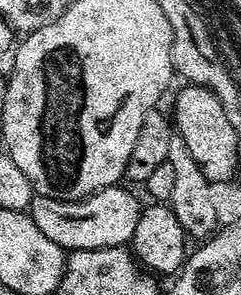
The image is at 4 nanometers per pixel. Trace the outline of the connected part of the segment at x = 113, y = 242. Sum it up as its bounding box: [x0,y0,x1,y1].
[29,186,141,250]

